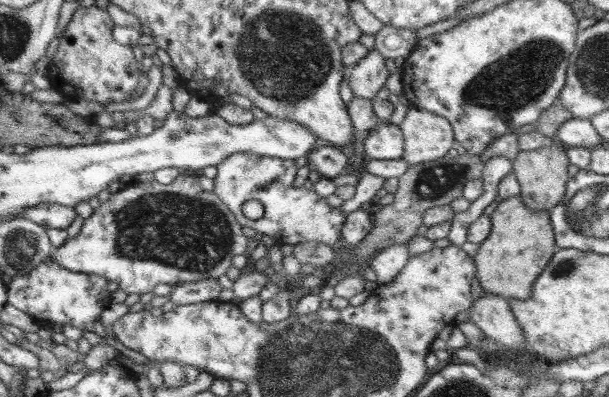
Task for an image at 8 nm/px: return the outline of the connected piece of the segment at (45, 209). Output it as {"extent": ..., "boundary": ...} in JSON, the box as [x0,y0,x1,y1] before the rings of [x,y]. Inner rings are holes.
{"extent":[23,204,77,230],"boundary":[[[39,204],[39,206],[27,208],[23,212],[23,218],[39,224],[44,229],[59,228],[66,230],[77,216],[74,208],[59,204]]]}

